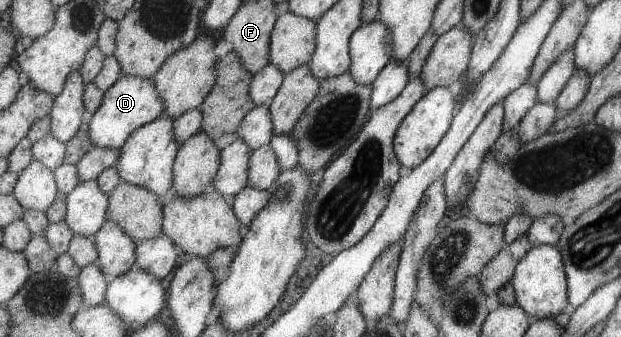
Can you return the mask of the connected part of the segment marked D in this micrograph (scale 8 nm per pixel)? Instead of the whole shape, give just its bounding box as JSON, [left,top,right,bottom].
[88,75,165,149]

